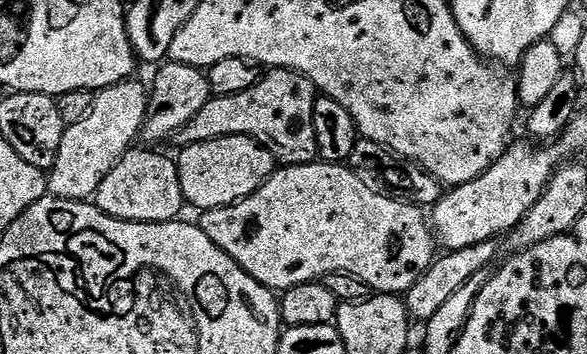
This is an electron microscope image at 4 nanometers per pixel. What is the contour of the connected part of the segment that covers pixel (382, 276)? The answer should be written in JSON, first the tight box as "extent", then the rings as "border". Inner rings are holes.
{"extent":[200,161,436,296],"border":[[[315,161],[313,163],[295,163],[293,165],[282,165],[275,170],[274,174],[267,179],[266,184],[260,189],[256,189],[239,203],[233,203],[220,209],[201,212],[200,226],[204,233],[218,246],[228,257],[232,257],[245,269],[256,281],[260,281],[271,289],[285,289],[295,287],[301,283],[313,283],[325,280],[326,276],[342,272],[344,275],[354,275],[360,281],[364,281],[370,287],[371,292],[384,295],[401,296],[410,291],[420,277],[429,269],[436,258],[436,236],[428,222],[428,215],[423,208],[414,206],[413,203],[402,203],[399,199],[393,199],[390,195],[381,195],[379,191],[372,190],[368,184],[359,177],[356,171],[351,171],[349,166],[341,163],[324,163]]]}

